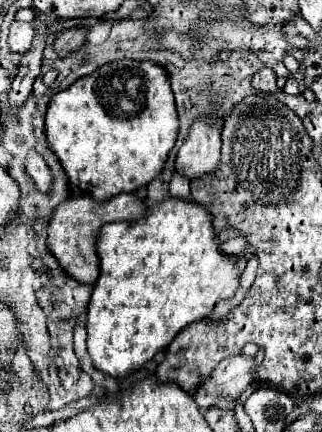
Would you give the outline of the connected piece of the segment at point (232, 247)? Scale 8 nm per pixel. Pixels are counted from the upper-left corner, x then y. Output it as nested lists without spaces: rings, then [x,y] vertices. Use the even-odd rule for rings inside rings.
[[[239,236],[233,239],[230,239],[220,245],[223,253],[228,255],[240,255],[243,249],[246,247],[247,241],[243,236]]]

